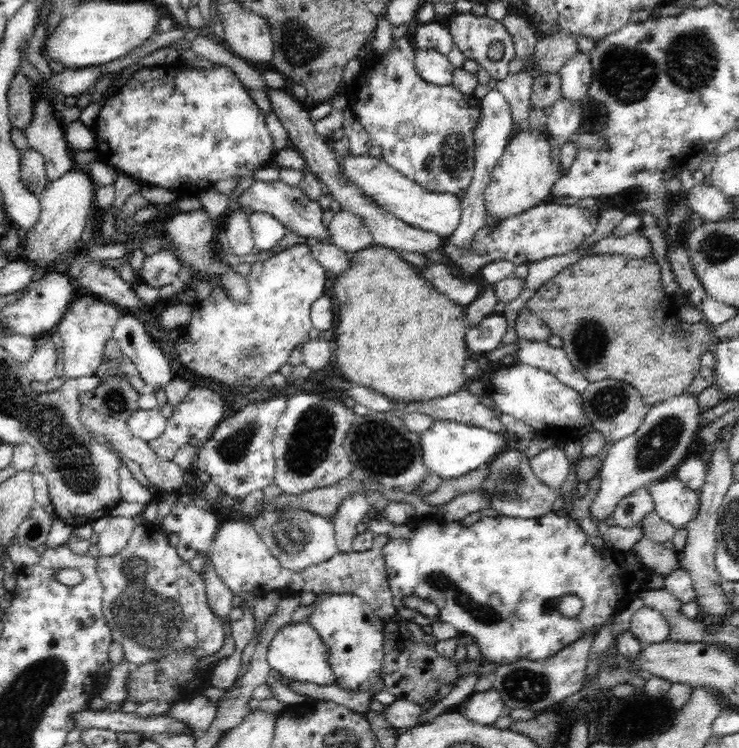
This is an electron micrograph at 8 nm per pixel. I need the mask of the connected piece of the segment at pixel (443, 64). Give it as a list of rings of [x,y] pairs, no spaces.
[[[418,49],[415,50],[415,68],[422,79],[435,86],[450,85],[455,70],[440,52]]]

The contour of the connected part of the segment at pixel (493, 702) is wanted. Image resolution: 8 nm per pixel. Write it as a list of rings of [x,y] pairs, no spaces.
[[[492,688],[484,692],[474,691],[462,704],[457,706],[456,710],[468,720],[482,725],[494,725],[496,720],[498,720],[498,716],[507,712],[500,693]]]

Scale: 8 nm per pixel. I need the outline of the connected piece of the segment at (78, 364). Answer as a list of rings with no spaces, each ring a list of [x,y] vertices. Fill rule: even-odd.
[[[93,294],[79,295],[72,300],[56,331],[63,340],[63,376],[80,378],[94,376],[104,362],[104,344],[112,337],[114,325],[121,316],[114,303],[102,302]]]

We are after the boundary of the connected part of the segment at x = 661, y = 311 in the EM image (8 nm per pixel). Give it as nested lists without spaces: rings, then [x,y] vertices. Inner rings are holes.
[[[602,253],[585,255],[579,259],[576,263],[570,264],[563,268],[556,276],[548,280],[548,282],[542,284],[534,293],[533,296],[528,300],[525,305],[525,309],[530,310],[540,320],[544,321],[544,324],[551,330],[551,334],[556,334],[562,338],[562,348],[566,351],[568,360],[572,363],[572,366],[587,377],[589,382],[598,382],[606,378],[614,378],[631,384],[643,398],[644,404],[652,407],[655,404],[664,402],[674,396],[680,396],[684,394],[689,388],[689,384],[696,381],[699,377],[699,371],[704,367],[701,365],[700,356],[704,354],[704,350],[709,350],[713,343],[711,334],[712,327],[705,320],[695,322],[694,324],[688,321],[682,321],[680,318],[676,318],[677,308],[679,304],[673,303],[668,295],[666,295],[666,287],[662,283],[660,277],[660,264],[654,259],[648,259],[648,257],[636,258],[622,253]]]

